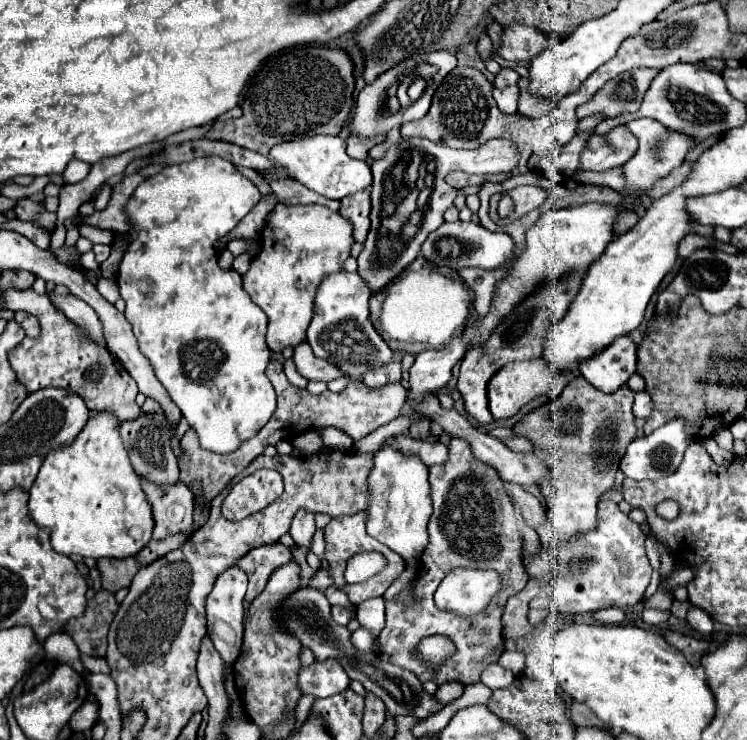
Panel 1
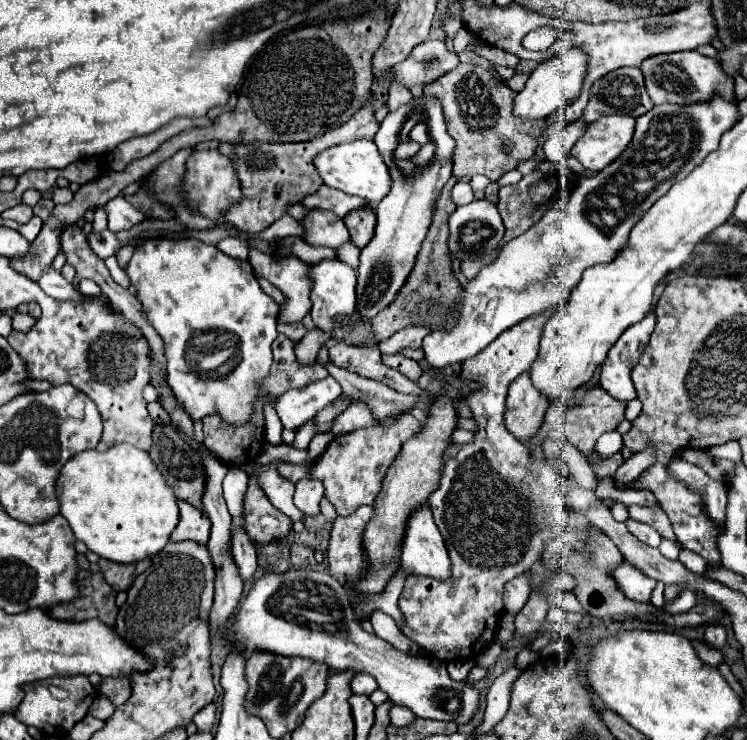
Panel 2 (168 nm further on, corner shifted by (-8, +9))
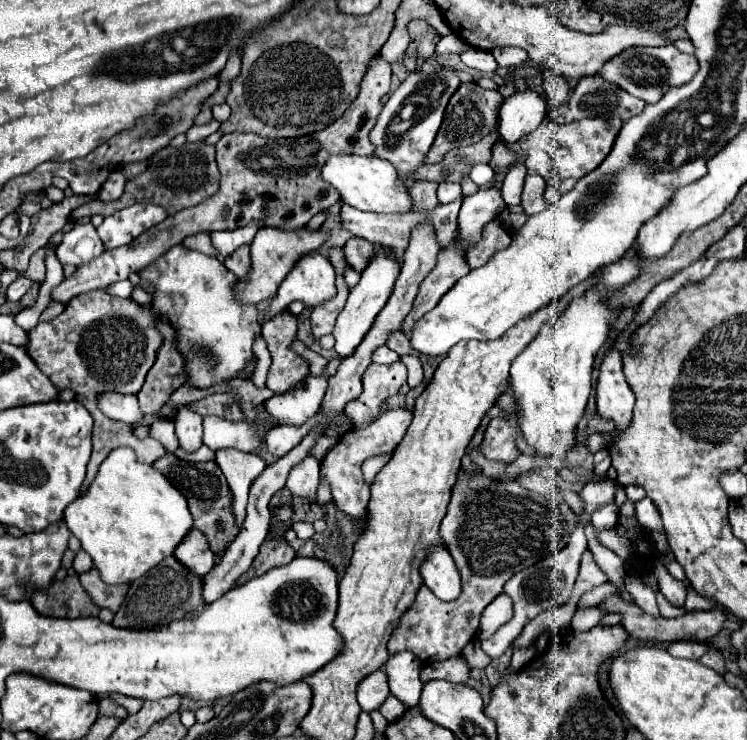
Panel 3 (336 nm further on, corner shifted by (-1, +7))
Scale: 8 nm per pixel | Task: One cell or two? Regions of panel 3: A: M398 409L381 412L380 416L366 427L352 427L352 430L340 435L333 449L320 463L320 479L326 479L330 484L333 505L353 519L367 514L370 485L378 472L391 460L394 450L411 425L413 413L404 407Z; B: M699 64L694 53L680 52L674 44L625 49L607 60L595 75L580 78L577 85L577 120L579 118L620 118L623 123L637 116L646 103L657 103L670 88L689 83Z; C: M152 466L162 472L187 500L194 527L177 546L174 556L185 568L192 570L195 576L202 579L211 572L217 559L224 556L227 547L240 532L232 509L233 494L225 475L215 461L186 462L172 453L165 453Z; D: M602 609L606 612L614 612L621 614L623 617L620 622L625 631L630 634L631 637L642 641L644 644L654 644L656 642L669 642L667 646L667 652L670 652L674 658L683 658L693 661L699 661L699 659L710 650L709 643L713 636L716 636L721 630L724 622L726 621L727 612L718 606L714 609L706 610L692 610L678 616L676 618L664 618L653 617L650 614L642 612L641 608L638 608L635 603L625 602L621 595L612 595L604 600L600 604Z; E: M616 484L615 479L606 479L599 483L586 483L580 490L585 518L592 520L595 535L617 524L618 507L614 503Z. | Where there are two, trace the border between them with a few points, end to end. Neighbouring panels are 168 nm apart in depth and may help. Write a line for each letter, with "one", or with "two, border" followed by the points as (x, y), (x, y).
A: two, border (392, 453), (382, 453), (369, 457), (361, 465), (363, 478), (369, 485)
B: two, border (593, 76), (608, 80), (646, 102)
C: two, border (194, 527), (204, 535), (206, 542), (217, 558)
D: two, border (671, 643), (675, 640), (708, 643)
E: two, border (613, 503), (608, 502), (599, 506), (589, 518)

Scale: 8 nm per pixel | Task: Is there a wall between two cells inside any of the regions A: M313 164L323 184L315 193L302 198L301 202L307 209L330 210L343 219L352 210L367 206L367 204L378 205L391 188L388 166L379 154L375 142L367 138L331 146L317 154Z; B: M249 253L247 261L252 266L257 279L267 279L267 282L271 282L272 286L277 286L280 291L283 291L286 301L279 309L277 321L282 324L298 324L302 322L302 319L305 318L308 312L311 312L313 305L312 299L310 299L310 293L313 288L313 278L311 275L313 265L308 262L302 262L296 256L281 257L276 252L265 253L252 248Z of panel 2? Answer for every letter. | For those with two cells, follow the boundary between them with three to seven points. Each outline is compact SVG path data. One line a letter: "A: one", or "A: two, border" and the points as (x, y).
A: two, border (323, 183), (336, 187), (345, 193), (352, 193), (362, 197), (368, 203)
B: one

